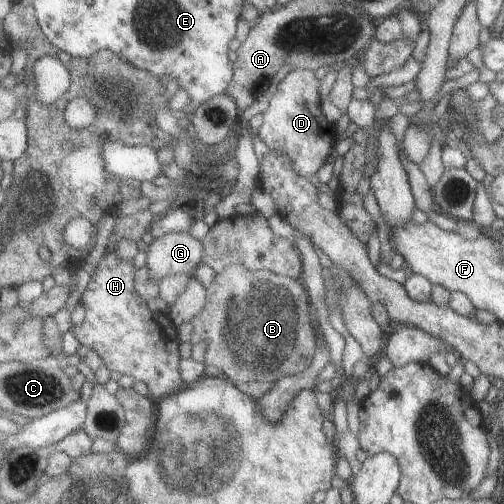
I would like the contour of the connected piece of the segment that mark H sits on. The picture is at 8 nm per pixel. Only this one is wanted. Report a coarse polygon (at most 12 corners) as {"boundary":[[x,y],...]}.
{"boundary":[[103,256],[72,333],[163,400],[187,387],[171,313]]}

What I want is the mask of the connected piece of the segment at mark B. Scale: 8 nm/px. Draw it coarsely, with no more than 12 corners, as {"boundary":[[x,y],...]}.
{"boundary":[[230,265],[192,344],[234,382],[307,371],[305,280]]}

